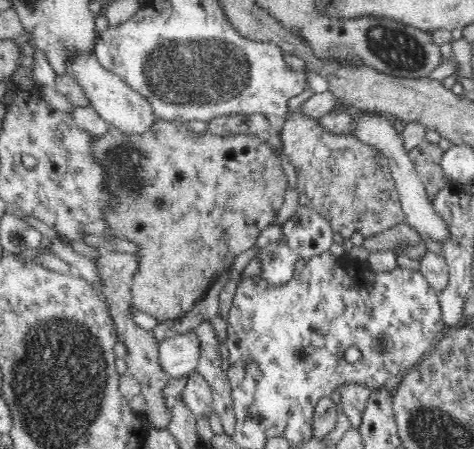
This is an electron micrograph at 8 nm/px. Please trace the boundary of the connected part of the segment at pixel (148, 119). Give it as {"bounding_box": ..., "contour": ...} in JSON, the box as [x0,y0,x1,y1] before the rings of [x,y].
{"bounding_box":[68,51,155,136],"contour":[[[82,51],[72,57],[68,65],[68,74],[82,86],[82,92],[91,103],[91,107],[102,120],[124,134],[140,136],[155,125],[155,114],[151,103],[137,91],[126,85],[115,73],[102,67],[94,51]]]}

